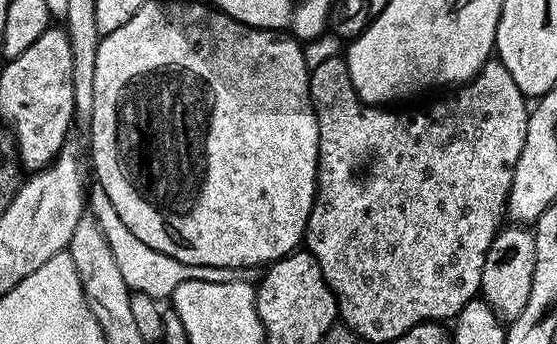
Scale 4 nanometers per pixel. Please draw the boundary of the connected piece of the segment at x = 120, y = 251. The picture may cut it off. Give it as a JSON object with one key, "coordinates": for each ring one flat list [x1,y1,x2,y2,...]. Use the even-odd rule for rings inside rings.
{"coordinates":[[95,188,90,191,89,210,98,223,100,231,104,234,109,248,112,249,118,271,121,272,121,277,131,292,144,294,156,300,167,300,177,288,177,284,181,284,185,280,236,281,236,271,229,268,181,264,181,260,173,260,173,256,165,256,165,252,157,252,157,248,149,248,149,244,137,240,137,236,133,236,133,232,129,232,129,228,125,228,125,224,121,224,121,216,117,216,117,208,113,208,113,200,109,200,109,196,105,196,103,190]]}

